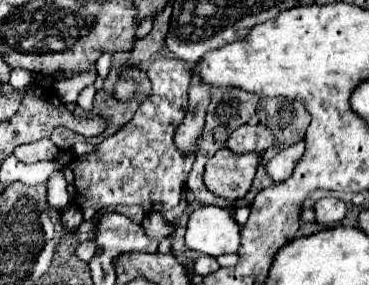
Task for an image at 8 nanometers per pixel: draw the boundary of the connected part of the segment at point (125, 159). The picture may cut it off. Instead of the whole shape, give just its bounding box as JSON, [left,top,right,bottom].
[62,57,196,213]

